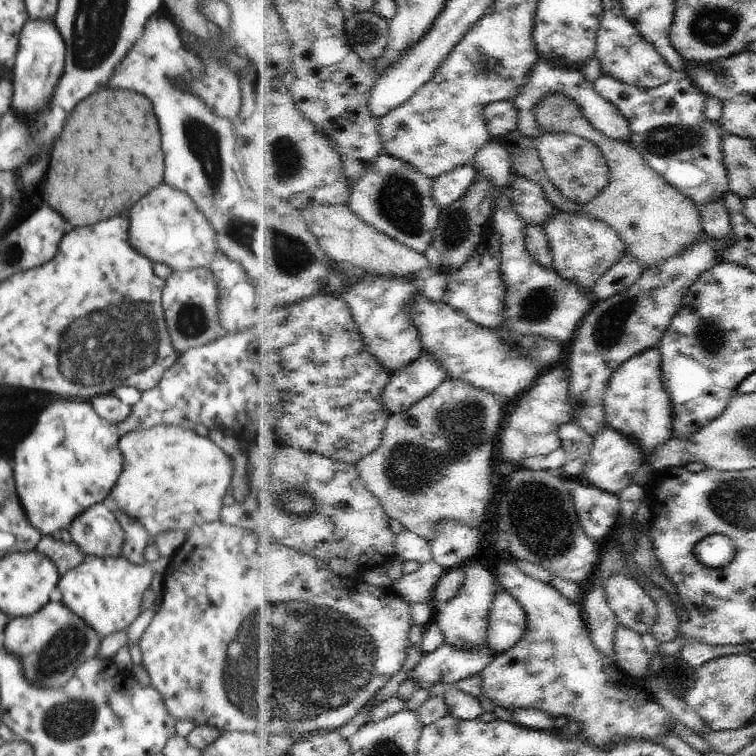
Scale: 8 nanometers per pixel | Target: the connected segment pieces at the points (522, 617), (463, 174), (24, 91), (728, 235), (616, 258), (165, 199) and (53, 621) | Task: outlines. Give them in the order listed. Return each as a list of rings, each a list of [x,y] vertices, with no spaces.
[[[502,591],[495,601],[489,621],[489,644],[497,654],[518,647],[529,632],[529,613],[509,591]]]
[[[467,165],[438,178],[435,188],[437,204],[446,210],[462,200],[477,184],[477,169]]]
[[[29,17],[22,26],[18,38],[18,51],[13,63],[13,96],[11,106],[20,112],[36,112],[42,108],[54,86],[64,73],[66,48],[58,28],[52,19],[34,19]]]
[[[724,198],[707,203],[700,210],[703,227],[708,238],[724,241],[727,246],[734,243],[734,233],[731,232],[732,226],[728,210],[725,208]]]
[[[558,211],[543,228],[553,248],[554,270],[563,278],[580,284],[588,293],[594,293],[598,282],[628,254],[626,242],[616,228],[585,213]]]
[[[166,184],[156,186],[140,198],[130,214],[129,244],[153,264],[163,263],[172,271],[210,267],[217,258],[217,237],[210,222],[197,208],[188,194]]]
[[[49,601],[34,615],[10,618],[1,639],[1,646],[21,659],[24,675],[30,683],[50,687],[48,684],[65,686],[72,679],[74,672],[83,661],[98,657],[101,640],[102,637],[94,631],[94,628],[91,628],[84,620],[81,620],[74,612],[71,612],[61,601]]]

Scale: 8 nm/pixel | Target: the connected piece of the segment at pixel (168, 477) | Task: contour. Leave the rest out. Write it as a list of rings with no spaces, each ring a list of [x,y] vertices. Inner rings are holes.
[[[159,425],[150,429],[134,430],[133,432],[122,435],[119,438],[119,450],[121,451],[124,466],[122,473],[116,485],[112,488],[110,499],[115,501],[115,504],[127,516],[135,519],[145,526],[145,530],[151,535],[151,538],[156,537],[164,530],[184,530],[190,531],[192,528],[203,526],[207,523],[214,523],[220,519],[220,511],[224,504],[228,502],[231,489],[231,479],[233,478],[234,466],[230,456],[227,455],[222,448],[218,447],[212,440],[212,436],[199,436],[194,429],[186,429],[179,425]]]

